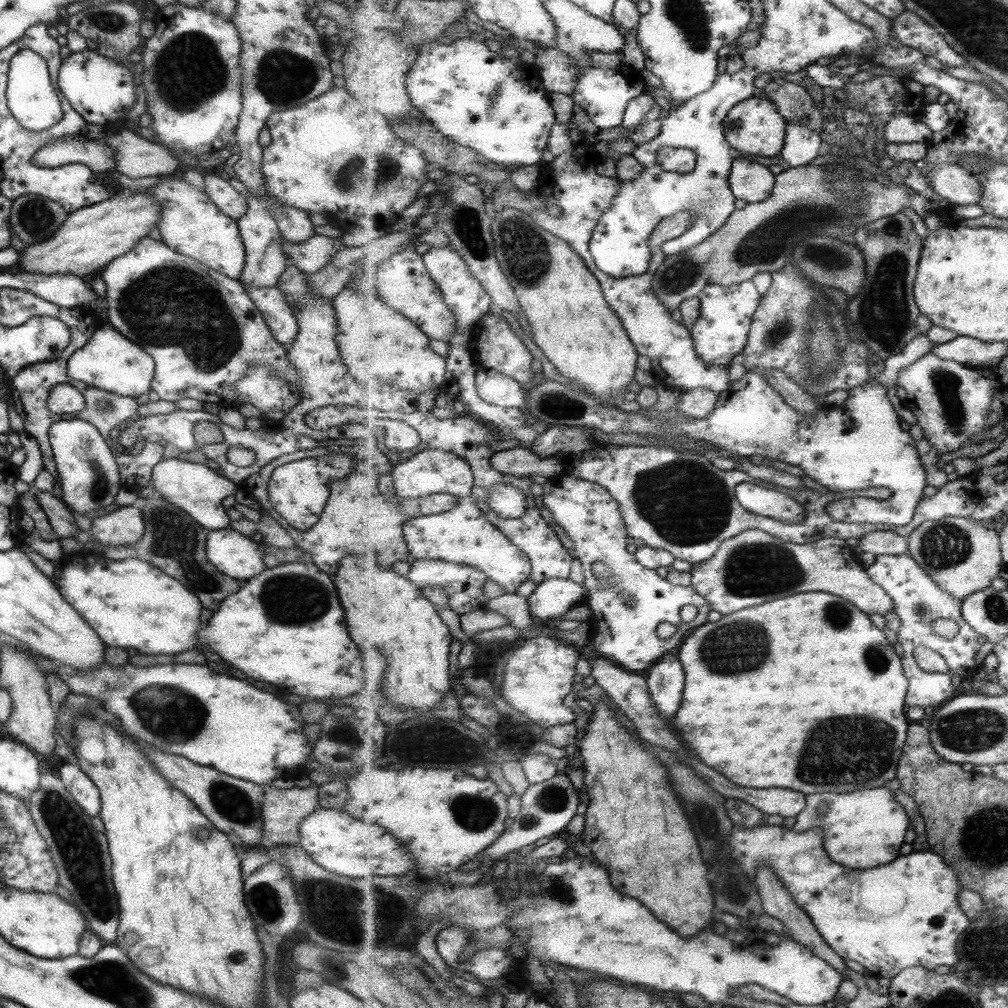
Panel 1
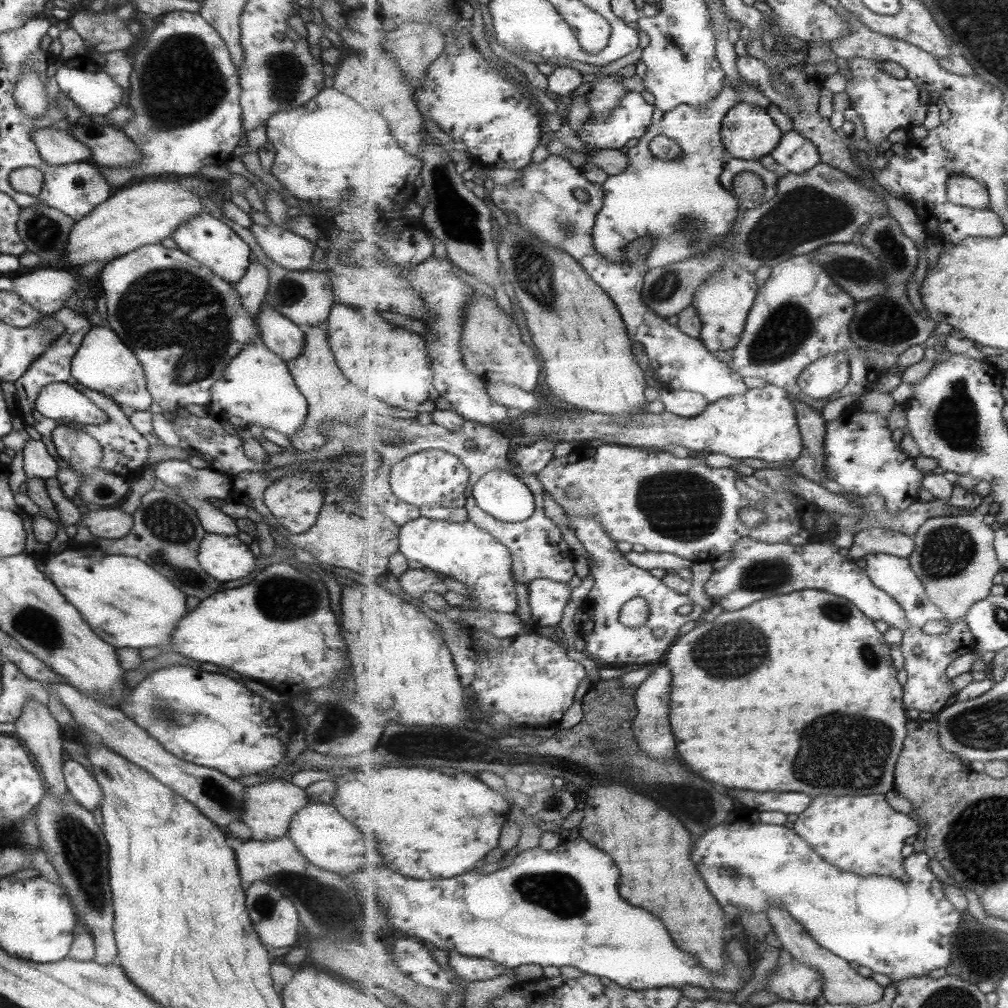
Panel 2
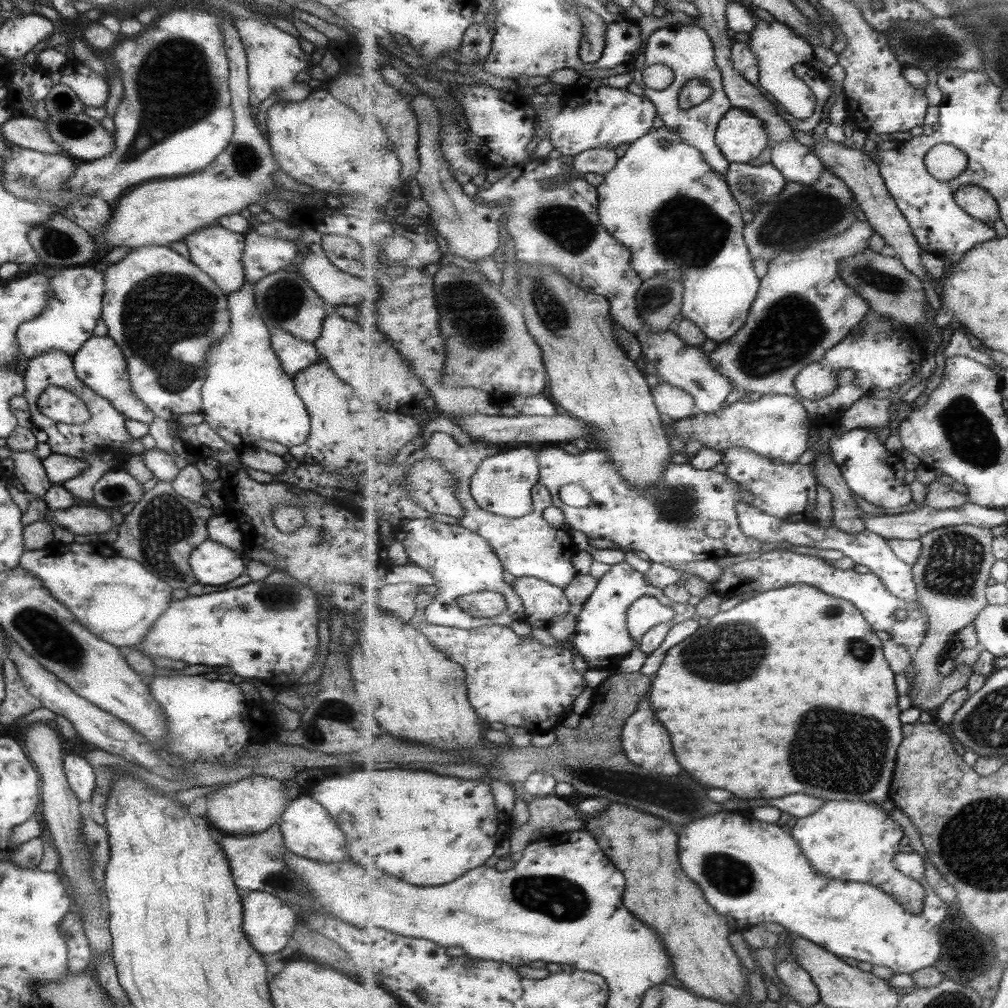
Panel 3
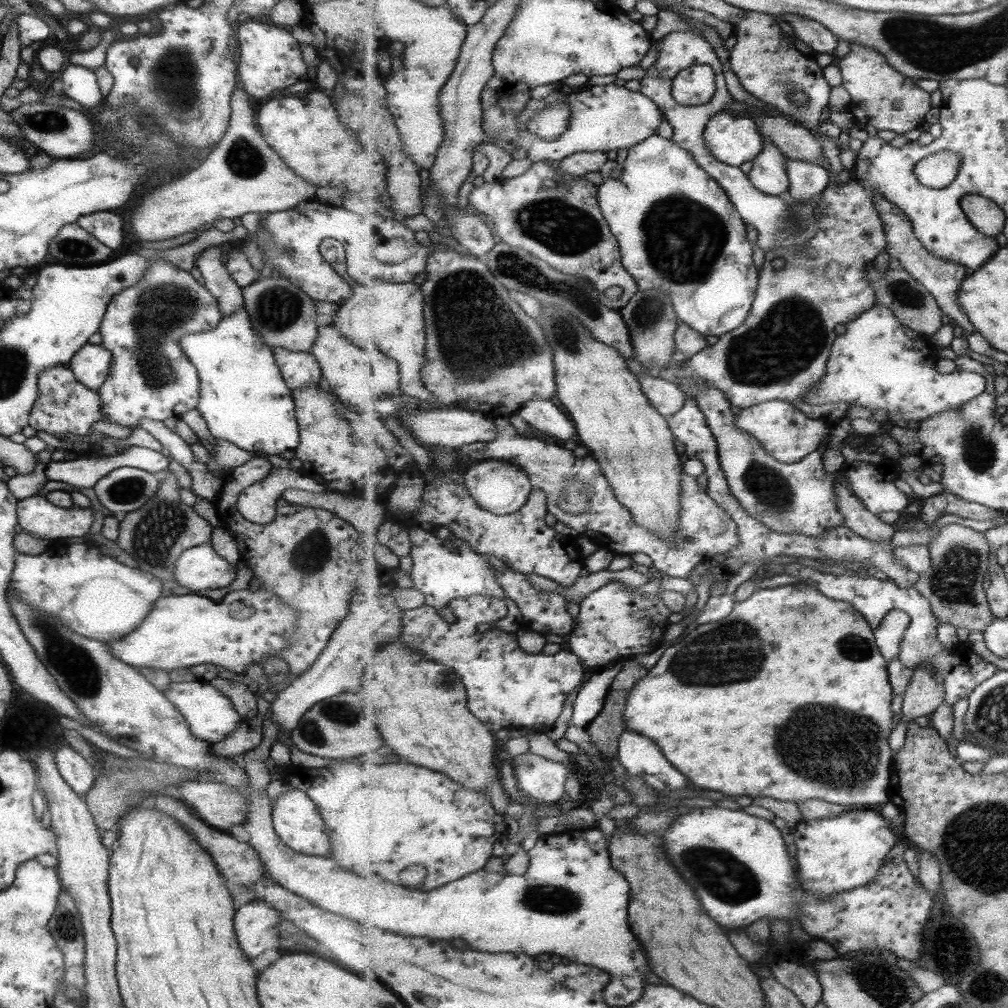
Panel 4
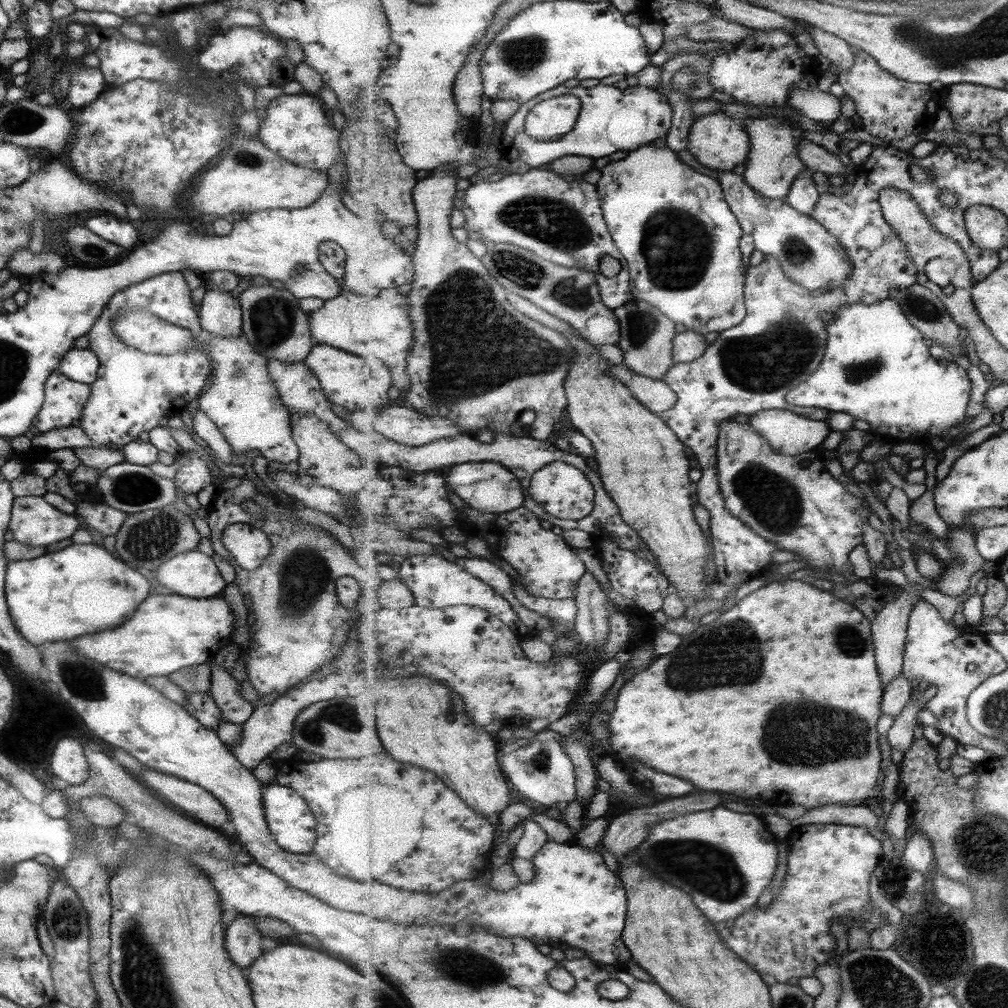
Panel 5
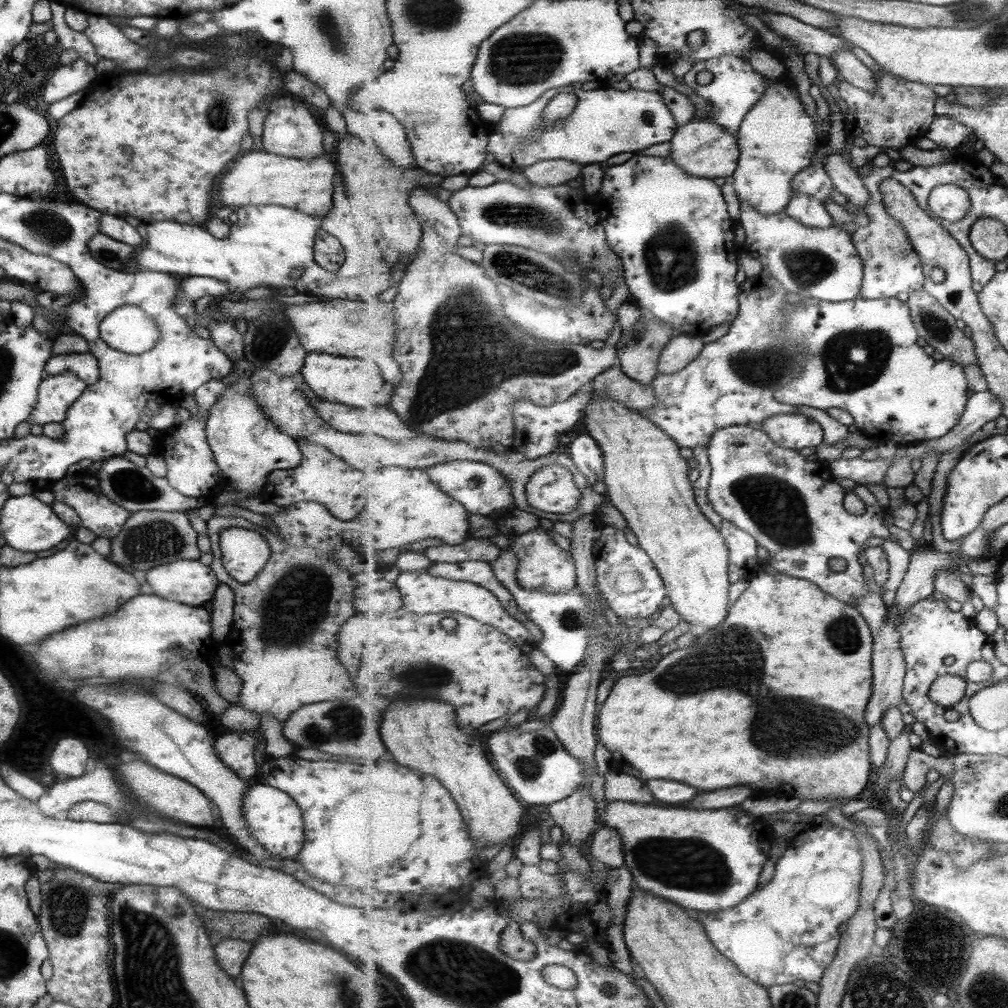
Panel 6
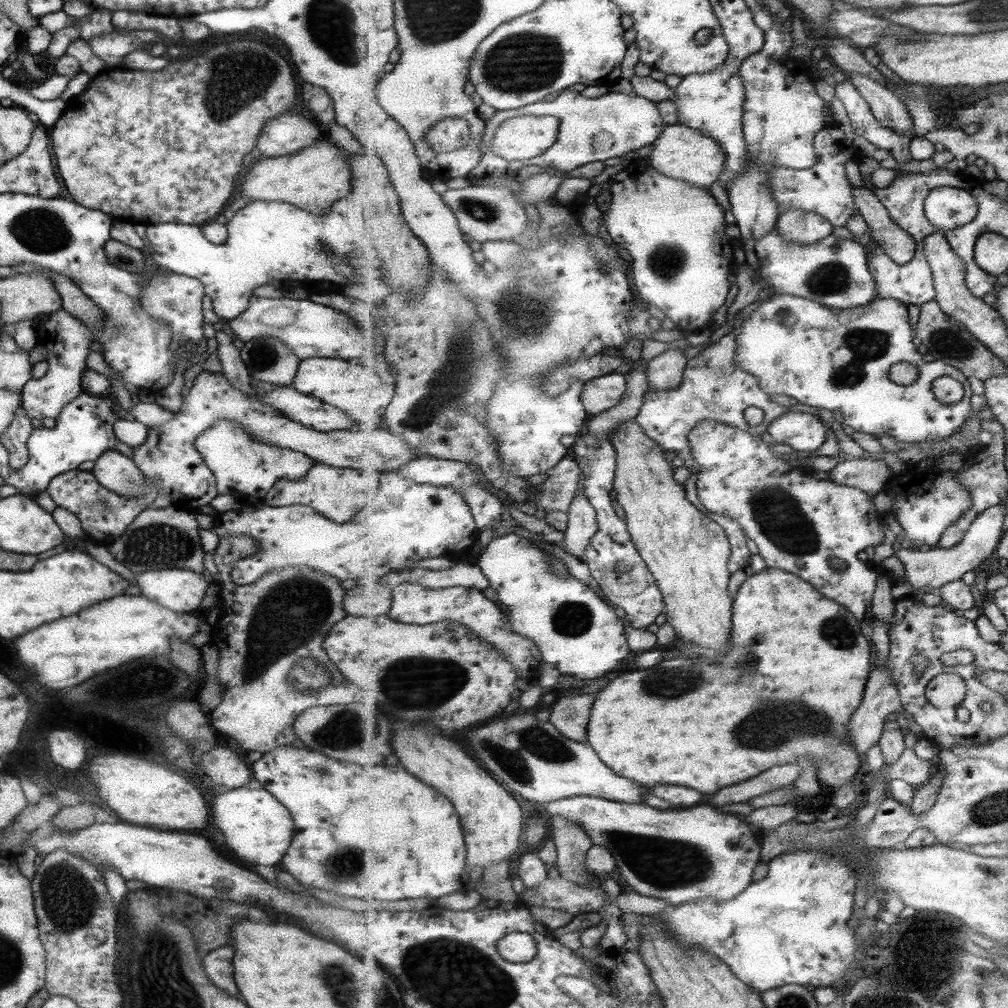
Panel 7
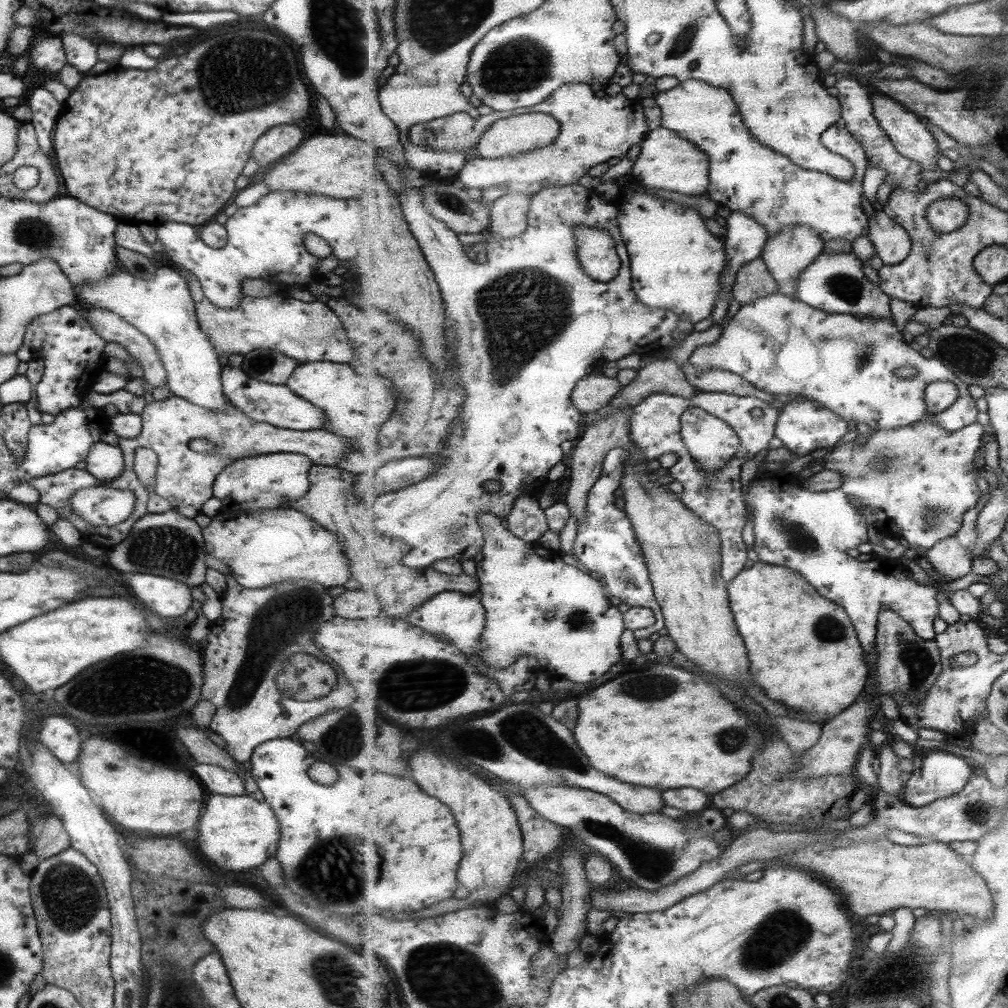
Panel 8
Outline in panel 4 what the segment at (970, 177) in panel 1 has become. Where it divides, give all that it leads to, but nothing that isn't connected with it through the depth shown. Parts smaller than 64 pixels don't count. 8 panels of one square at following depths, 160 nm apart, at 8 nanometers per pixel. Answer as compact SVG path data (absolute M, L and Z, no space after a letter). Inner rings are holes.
M970 194L962 198L962 207L969 220L987 236L995 238L1006 227L1006 212L986 196Z

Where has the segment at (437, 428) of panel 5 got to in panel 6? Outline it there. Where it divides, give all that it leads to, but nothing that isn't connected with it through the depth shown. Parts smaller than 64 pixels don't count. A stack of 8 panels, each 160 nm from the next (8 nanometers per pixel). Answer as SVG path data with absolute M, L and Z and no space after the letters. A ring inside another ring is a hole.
M315 402L309 406L315 414L331 424L335 430L349 434L377 434L389 440L411 440L418 435L415 429L410 429L408 424L401 420L393 410L387 407L368 407L367 412L361 409L345 407L341 404L329 402Z

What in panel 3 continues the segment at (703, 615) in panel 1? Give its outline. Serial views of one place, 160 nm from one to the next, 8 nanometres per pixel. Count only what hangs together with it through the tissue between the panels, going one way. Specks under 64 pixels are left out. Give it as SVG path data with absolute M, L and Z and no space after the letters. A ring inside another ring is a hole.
M619 563L612 565L610 571L607 571L600 579L597 588L593 594L587 598L586 603L583 605L582 610L577 615L577 623L575 633L571 639L575 646L576 654L587 660L593 666L615 666L617 665L631 650L639 648L646 655L658 650L663 641L667 638L667 634L671 628L682 624L683 622L696 619L699 615L697 606L688 603L680 603L679 601L672 601L666 595L664 589L657 588L651 583L648 583L646 573L641 574L637 572L633 566L627 563ZM642 596L652 596L658 598L661 604L665 606L672 606L675 610L675 616L670 623L659 624L655 628L651 628L641 642L636 642L629 632L629 625L627 625L627 616L631 605Z

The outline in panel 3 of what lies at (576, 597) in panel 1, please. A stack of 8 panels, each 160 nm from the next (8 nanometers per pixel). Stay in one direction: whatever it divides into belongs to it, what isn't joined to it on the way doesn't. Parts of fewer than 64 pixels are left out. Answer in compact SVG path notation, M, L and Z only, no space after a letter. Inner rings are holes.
M523 576L521 578L516 578L513 581L513 588L515 592L522 598L524 606L526 608L526 619L525 621L537 628L551 628L553 624L559 622L564 616L569 614L571 610L571 601L566 595L566 590L564 588L559 588L546 580L541 580L537 577Z

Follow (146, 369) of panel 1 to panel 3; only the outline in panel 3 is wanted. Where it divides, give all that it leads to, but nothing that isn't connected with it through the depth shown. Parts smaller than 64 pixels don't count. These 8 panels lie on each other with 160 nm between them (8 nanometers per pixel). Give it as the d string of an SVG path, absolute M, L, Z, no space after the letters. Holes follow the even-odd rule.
M94 336L85 340L83 345L72 356L72 368L77 377L87 388L90 388L97 396L102 396L117 412L124 414L125 419L150 424L154 418L151 410L139 402L131 392L129 376L127 376L127 364L121 354L121 350L115 346L115 341L105 336Z

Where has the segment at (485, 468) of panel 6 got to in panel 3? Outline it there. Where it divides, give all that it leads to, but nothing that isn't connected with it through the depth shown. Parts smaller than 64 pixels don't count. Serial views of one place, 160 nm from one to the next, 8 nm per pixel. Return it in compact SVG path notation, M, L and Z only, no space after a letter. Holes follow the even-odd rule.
M528 446L489 456L472 477L472 495L483 510L509 518L527 516L535 510L532 489L540 483L539 470L540 454Z

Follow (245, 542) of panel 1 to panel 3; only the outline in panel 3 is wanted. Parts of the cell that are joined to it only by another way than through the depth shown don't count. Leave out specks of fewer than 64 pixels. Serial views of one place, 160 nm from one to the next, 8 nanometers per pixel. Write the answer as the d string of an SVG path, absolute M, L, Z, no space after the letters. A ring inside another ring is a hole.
M205 539L191 552L189 566L199 584L219 586L245 574L239 554L214 540Z

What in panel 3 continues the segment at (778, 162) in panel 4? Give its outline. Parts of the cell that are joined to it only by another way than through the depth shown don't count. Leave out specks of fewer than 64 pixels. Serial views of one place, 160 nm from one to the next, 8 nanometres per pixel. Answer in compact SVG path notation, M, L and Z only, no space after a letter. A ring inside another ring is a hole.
M771 162L759 166L731 163L726 179L740 205L749 211L753 210L755 200L767 201L773 195L781 194L788 183L786 176Z

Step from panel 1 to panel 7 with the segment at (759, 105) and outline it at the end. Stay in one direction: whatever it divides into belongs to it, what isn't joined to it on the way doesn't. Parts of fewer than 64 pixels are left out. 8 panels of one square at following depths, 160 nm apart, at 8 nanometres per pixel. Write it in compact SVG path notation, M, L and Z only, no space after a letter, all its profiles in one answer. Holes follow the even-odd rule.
M667 125L651 147L652 151L645 158L659 169L665 176L675 180L684 180L699 188L711 188L711 184L718 180L726 170L726 150L711 136L703 136L701 132L687 128L685 125Z

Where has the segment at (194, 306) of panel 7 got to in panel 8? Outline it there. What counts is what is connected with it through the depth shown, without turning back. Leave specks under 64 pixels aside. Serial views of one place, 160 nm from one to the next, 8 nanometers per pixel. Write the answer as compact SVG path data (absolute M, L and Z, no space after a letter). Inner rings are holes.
M119 266L108 278L75 286L75 296L87 304L106 308L118 314L125 322L143 333L155 348L158 360L161 360L167 378L165 388L170 390L170 396L175 395L178 398L183 398L183 400L187 400L195 406L201 406L205 410L219 410L221 412L225 408L227 400L222 393L219 358L211 346L211 341L207 340L207 336L199 328L188 284L174 267L161 267L154 274L154 277L151 277L151 280L143 280L131 276Z

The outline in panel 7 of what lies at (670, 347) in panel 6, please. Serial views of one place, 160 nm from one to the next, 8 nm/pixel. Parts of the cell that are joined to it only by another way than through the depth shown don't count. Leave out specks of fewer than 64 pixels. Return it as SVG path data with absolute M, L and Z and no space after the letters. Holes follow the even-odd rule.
M668 350L651 359L646 368L648 389L679 388L687 366L688 360L683 350Z

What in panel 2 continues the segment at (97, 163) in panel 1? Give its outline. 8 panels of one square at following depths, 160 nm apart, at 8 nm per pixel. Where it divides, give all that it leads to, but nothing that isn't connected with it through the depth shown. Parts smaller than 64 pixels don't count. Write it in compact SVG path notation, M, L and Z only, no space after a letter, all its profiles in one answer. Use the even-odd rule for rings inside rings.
M38 128L29 136L45 164L61 166L73 162L91 162L91 149L69 136L67 130Z

